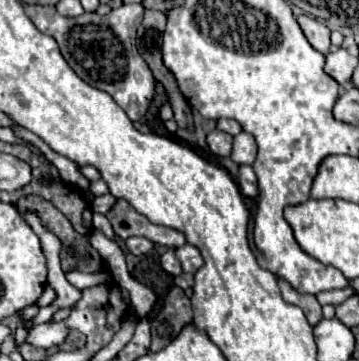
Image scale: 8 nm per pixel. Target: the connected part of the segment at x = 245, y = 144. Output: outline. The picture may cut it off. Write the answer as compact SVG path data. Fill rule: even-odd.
M240 132L238 136L234 136L234 146L232 146L232 156L230 156L236 164L254 164L256 160L256 142L250 134Z

